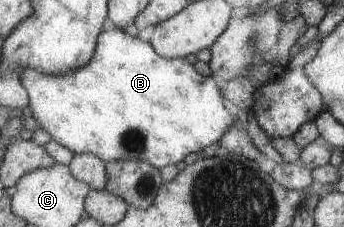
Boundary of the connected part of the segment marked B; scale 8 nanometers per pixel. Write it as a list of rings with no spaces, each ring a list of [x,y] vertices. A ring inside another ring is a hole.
[[[116,27],[113,28],[110,31],[101,31],[92,59],[84,66],[79,67],[78,70],[57,76],[46,75],[28,68],[19,71],[19,80],[27,91],[28,105],[31,109],[32,117],[37,121],[39,127],[50,135],[52,141],[66,147],[74,154],[89,153],[99,157],[104,163],[110,160],[136,160],[137,162],[147,163],[159,170],[162,167],[166,167],[166,165],[175,165],[180,160],[183,160],[188,153],[199,155],[203,147],[218,143],[222,135],[229,128],[232,128],[233,124],[233,117],[228,114],[222,104],[223,97],[220,93],[219,82],[212,75],[201,76],[185,57],[166,59],[160,56],[148,42],[141,41],[137,37],[131,37],[125,31]]]

